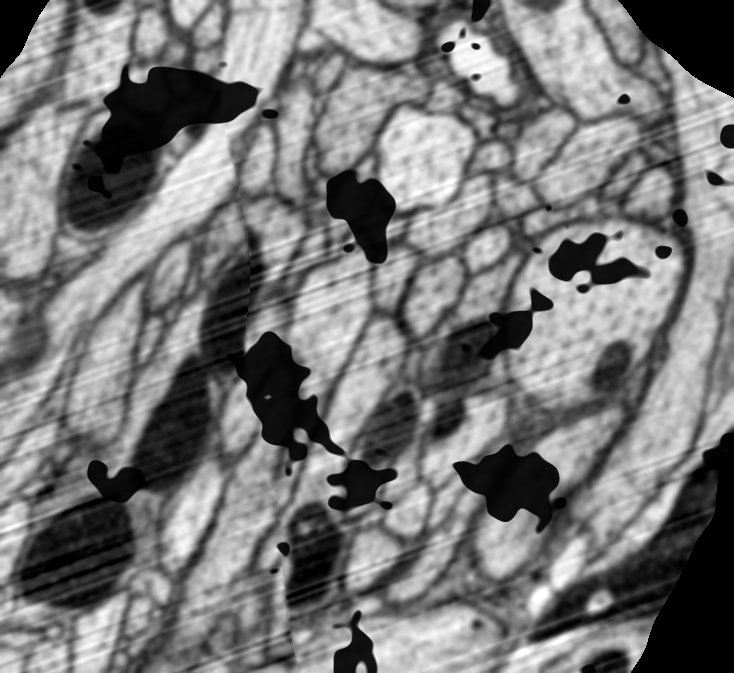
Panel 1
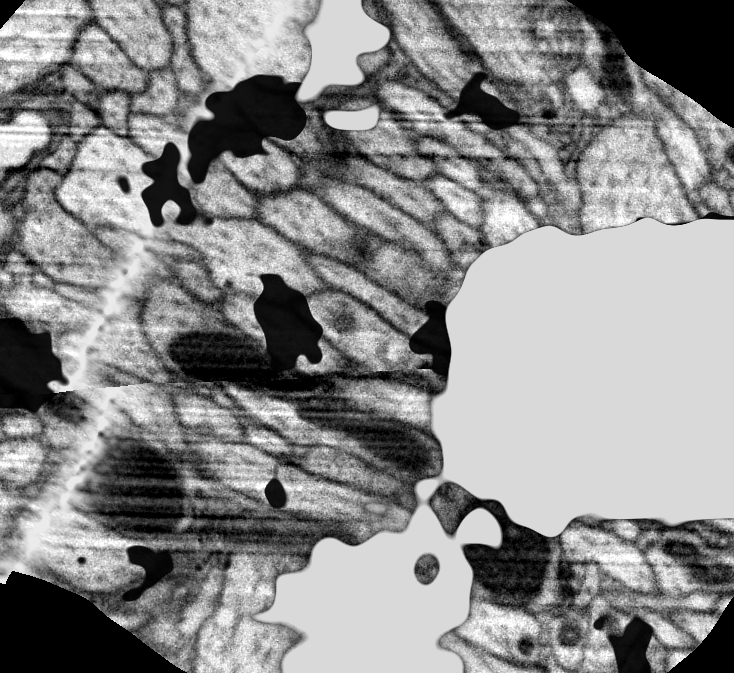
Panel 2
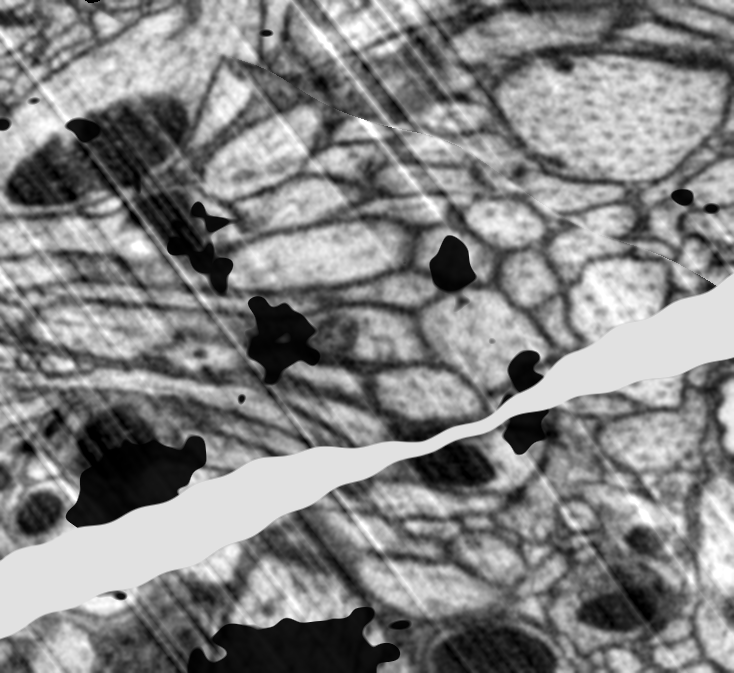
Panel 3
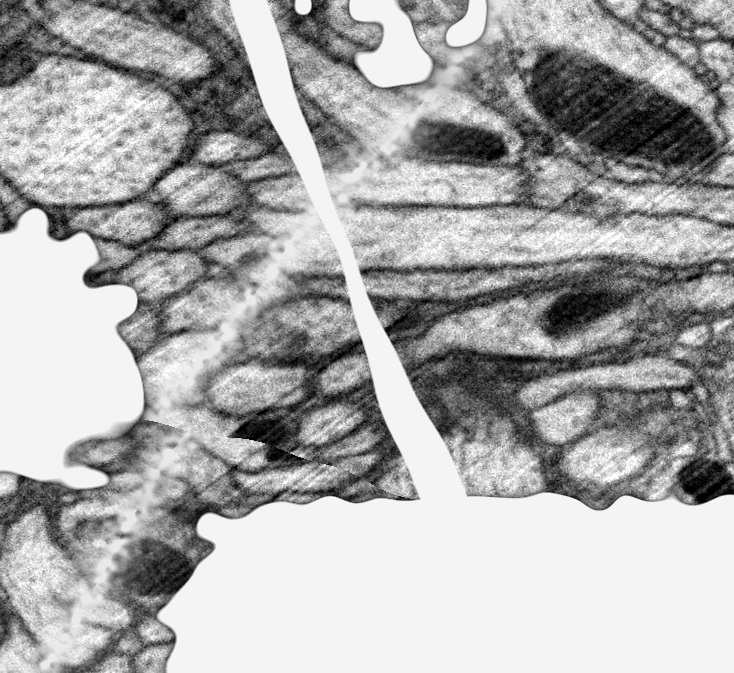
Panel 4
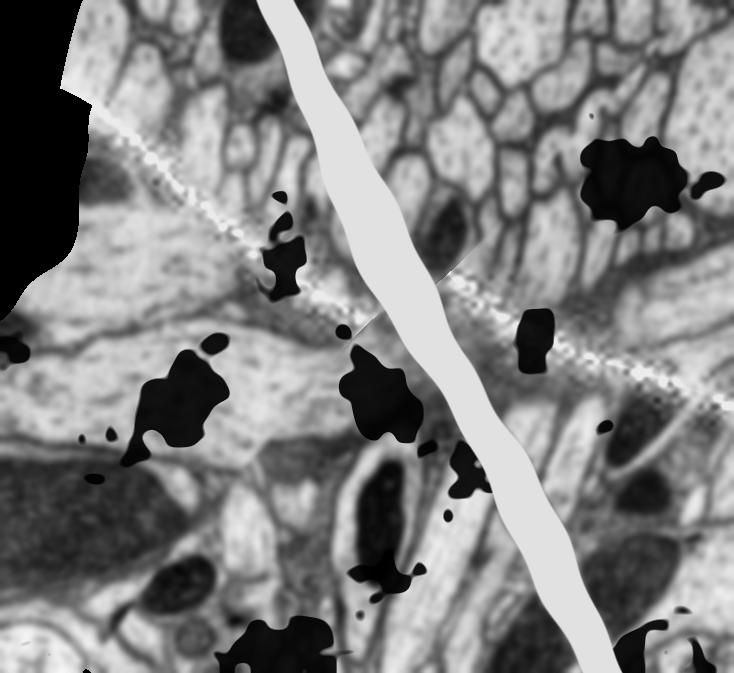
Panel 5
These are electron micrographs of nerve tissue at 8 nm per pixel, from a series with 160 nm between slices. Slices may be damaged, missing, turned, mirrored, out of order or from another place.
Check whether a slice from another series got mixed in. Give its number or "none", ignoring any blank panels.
none

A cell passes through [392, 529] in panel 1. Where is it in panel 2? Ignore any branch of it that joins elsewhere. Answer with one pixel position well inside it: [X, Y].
[464, 205]

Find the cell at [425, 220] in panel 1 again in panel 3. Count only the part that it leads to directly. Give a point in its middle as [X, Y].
[568, 252]

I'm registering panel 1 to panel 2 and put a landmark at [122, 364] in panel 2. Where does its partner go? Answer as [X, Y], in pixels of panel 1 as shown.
[232, 198]

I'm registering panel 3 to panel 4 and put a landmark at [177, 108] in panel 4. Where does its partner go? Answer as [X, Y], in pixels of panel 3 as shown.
[533, 87]

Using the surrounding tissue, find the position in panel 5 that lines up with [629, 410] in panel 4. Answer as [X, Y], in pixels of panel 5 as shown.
[279, 528]

